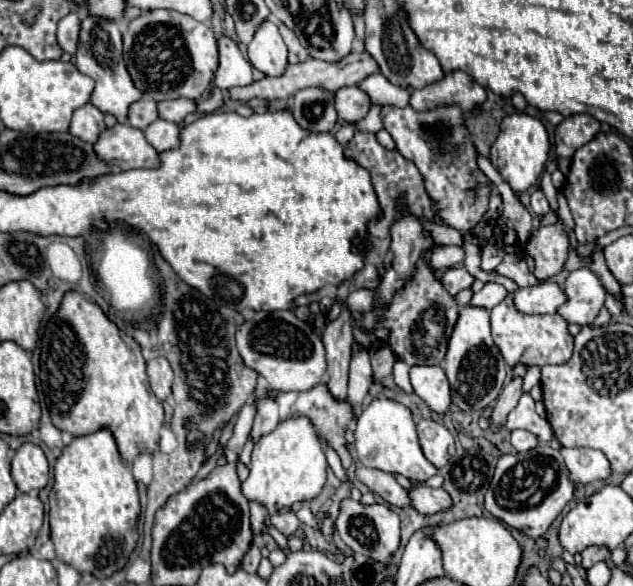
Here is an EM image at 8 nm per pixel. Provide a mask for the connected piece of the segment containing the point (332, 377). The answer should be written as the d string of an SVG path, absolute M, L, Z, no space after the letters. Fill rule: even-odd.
M343 305L341 315L327 325L323 331L323 345L327 349L327 373L329 373L329 393L343 401L347 399L347 373L349 373L349 359L351 359L351 313Z

